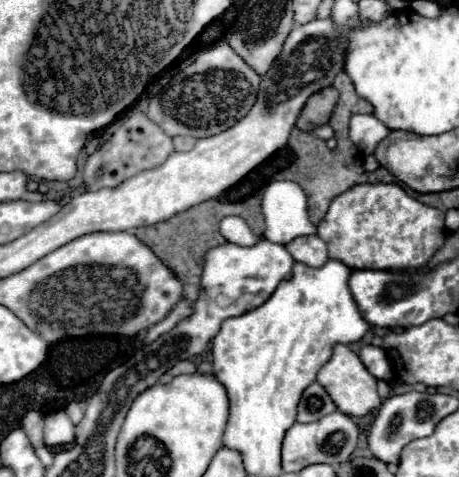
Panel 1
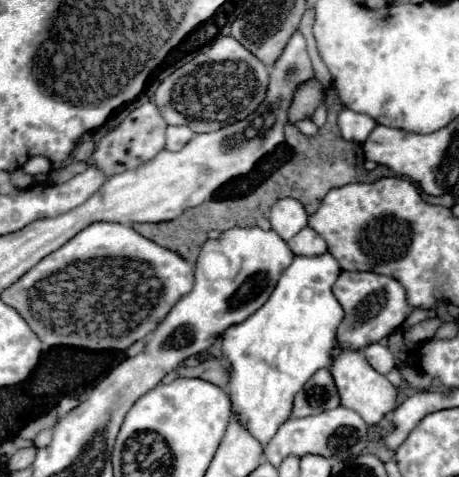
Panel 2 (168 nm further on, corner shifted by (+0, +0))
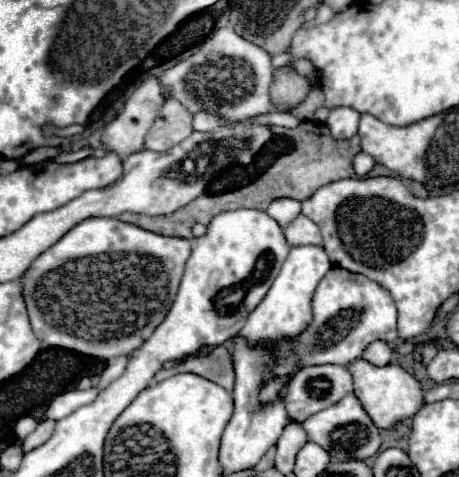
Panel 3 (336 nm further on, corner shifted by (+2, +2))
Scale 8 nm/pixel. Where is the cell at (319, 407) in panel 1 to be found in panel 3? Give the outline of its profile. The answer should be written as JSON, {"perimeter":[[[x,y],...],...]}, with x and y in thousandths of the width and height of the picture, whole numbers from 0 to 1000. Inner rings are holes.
{"perimeter":[[[725,763],[669,767],[669,771],[656,771],[634,792],[630,818],[625,818],[625,830],[621,830],[621,851],[625,851],[634,881],[660,885],[664,876],[725,851],[730,843],[739,843],[760,822],[769,822],[769,792],[765,792],[765,784],[752,767],[725,767]]]}

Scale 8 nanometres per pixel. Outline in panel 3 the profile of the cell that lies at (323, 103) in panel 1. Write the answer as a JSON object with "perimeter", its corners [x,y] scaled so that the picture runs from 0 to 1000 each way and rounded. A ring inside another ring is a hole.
{"perimeter":[[[634,138],[603,143],[595,151],[595,180],[590,180],[590,214],[608,231],[630,231],[660,214],[669,193],[678,189],[669,164],[651,159]]]}

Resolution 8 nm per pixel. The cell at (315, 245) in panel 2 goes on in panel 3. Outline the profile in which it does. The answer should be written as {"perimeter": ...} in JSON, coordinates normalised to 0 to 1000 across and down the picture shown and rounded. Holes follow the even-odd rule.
{"perimeter":[[[651,449],[621,482],[617,482],[625,507],[634,516],[660,516],[660,512],[686,512],[695,516],[695,482],[682,470],[682,461],[673,461],[669,453]]]}

